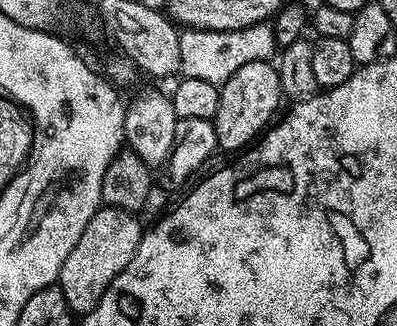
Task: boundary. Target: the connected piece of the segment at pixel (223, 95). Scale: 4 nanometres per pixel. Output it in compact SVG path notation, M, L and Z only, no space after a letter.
M271 61L242 64L242 68L238 68L238 72L220 86L218 112L212 119L217 147L224 152L239 152L245 146L251 146L277 117L276 109L280 102L279 69Z

